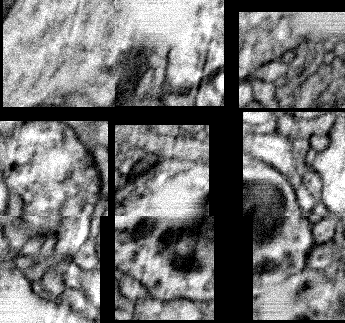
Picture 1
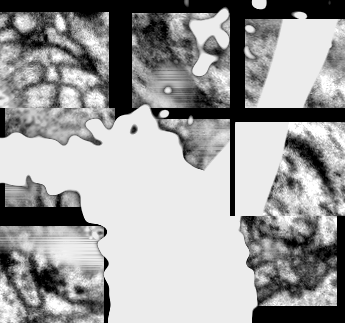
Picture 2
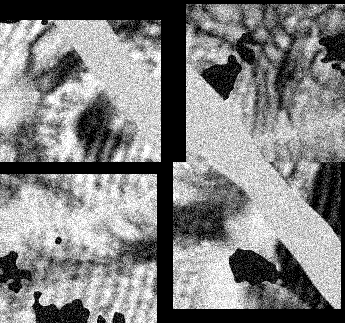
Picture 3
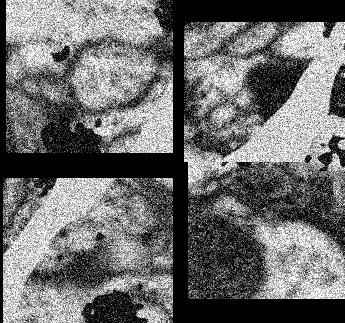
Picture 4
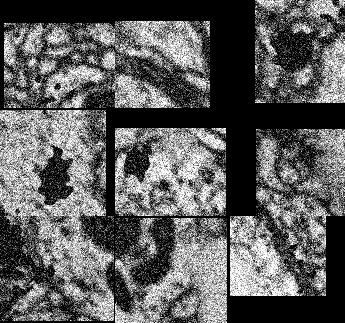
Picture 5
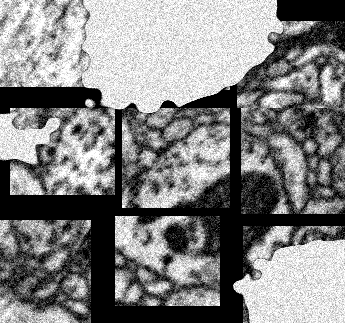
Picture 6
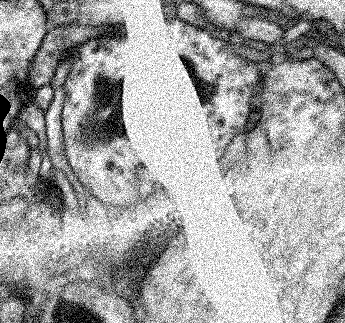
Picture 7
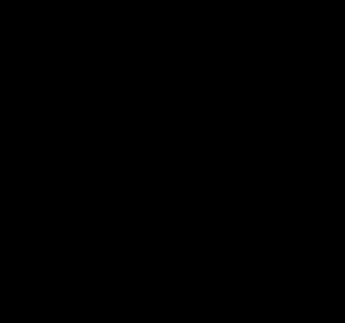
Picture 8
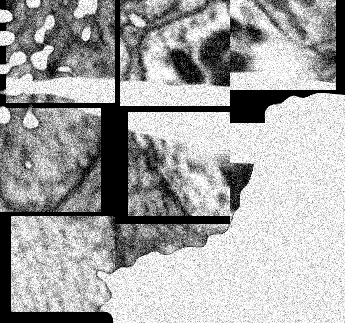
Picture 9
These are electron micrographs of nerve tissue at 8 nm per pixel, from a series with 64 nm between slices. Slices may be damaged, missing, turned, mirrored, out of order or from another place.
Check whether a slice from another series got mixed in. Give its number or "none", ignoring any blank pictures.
4

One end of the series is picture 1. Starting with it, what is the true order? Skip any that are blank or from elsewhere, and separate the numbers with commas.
1, 9, 5, 6, 2, 7, 3

